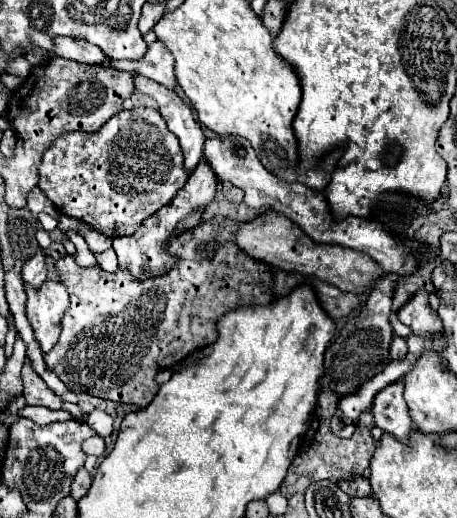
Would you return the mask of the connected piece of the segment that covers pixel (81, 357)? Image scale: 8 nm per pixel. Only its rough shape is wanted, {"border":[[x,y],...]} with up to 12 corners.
{"border":[[220,215],[172,269],[54,269],[72,305],[44,355],[72,391],[150,405],[156,373],[274,299]]}

